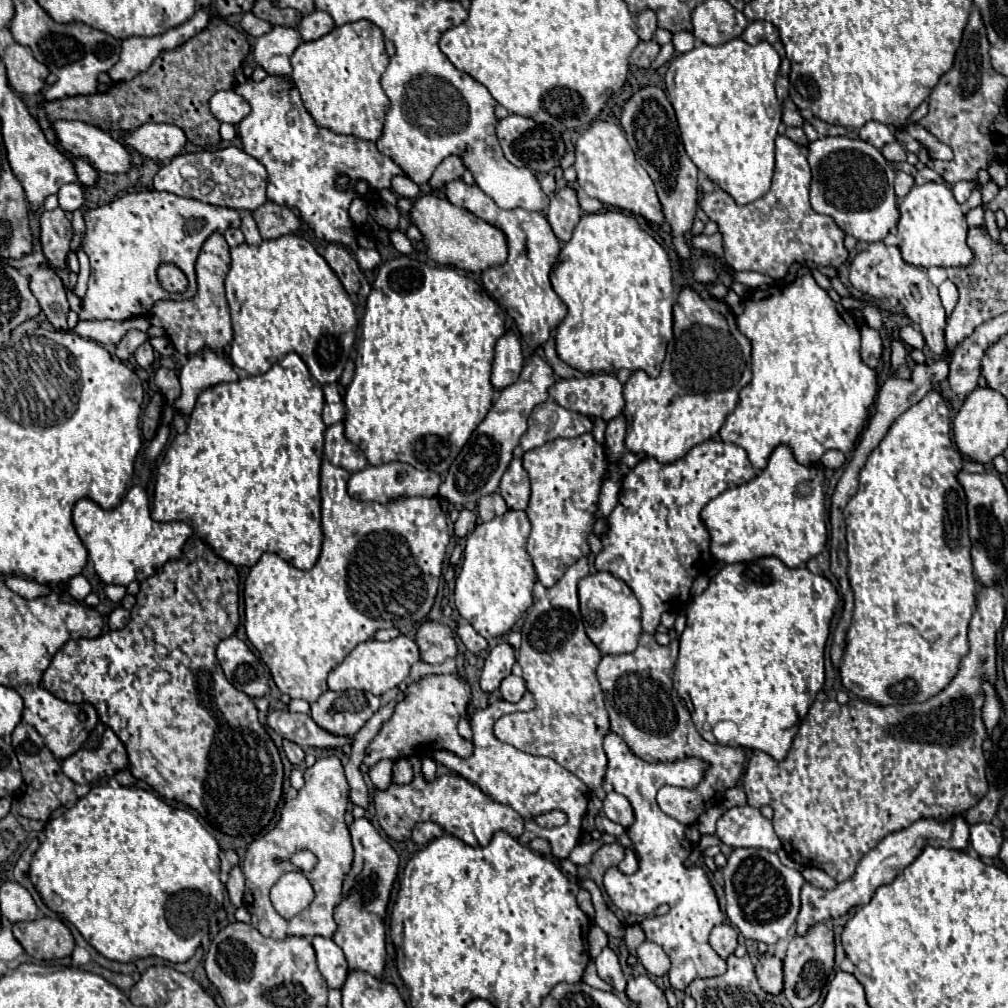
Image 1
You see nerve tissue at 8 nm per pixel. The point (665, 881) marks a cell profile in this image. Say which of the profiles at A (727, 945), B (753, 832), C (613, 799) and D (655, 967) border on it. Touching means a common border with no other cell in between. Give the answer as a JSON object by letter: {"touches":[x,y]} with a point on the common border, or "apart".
{"A":{"touches":[711,945]},"B":"apart","C":{"touches":[629,804]},"D":{"touches":[663,952]}}

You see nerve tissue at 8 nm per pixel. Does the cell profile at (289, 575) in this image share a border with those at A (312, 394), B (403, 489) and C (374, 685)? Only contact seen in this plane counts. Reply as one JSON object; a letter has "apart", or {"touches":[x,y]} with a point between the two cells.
{"A":{"touches":[321,531]},"B":{"touches":[380,502]},"C":{"touches":[343,659]}}

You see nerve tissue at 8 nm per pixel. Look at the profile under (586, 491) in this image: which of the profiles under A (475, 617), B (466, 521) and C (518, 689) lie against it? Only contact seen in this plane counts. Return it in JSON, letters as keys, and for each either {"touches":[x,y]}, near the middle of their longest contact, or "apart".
{"A":{"touches":[526,545]},"B":"apart","C":"apart"}

